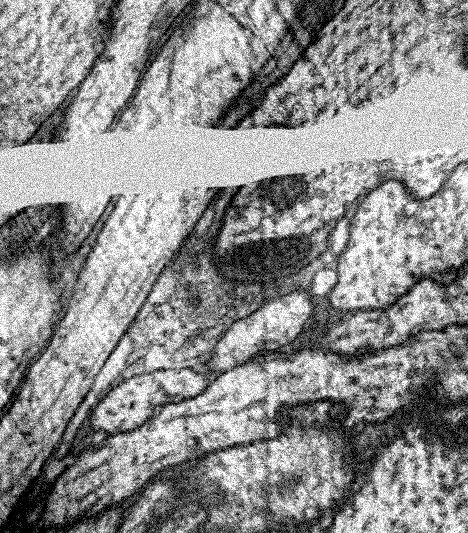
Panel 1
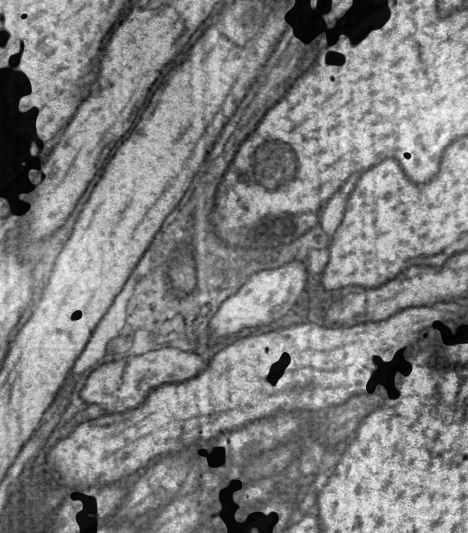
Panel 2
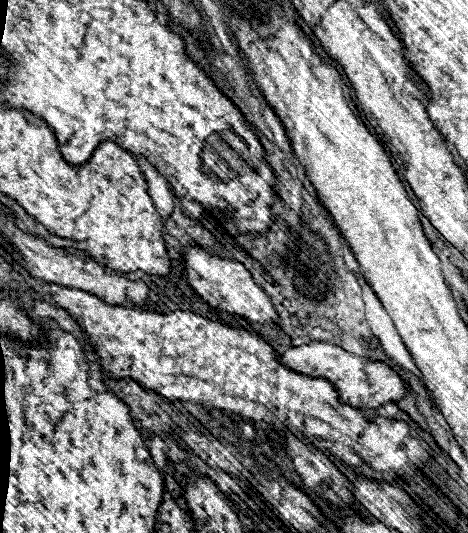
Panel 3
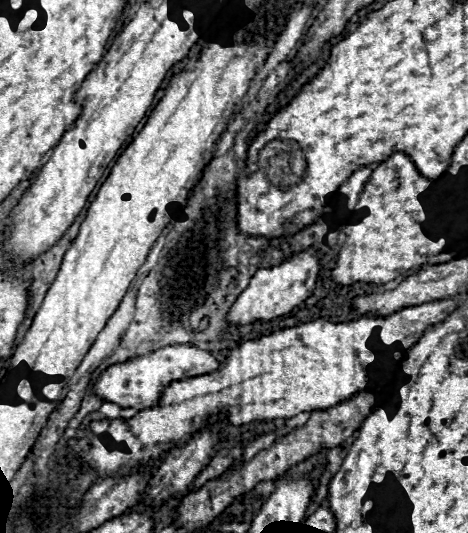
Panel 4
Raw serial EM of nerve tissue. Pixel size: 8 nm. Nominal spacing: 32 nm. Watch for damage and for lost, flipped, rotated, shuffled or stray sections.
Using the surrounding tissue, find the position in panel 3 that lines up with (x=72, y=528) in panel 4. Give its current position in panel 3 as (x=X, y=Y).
(x=416, y=530)

